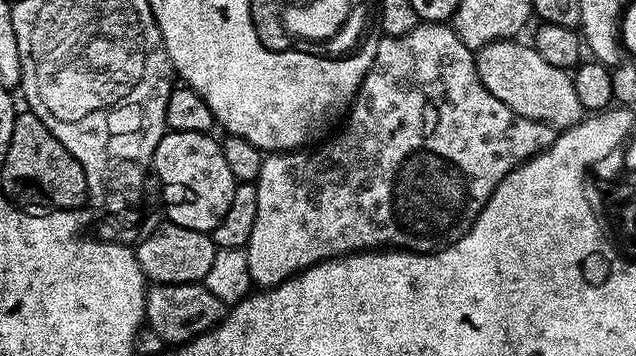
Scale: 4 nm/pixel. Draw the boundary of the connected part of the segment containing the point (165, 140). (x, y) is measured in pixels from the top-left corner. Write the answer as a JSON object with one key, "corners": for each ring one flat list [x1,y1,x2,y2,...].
{"corners":[[165,131,152,155,154,176,160,179,164,187,164,212,169,221,178,226,186,226,190,230,211,233,218,222,226,214,230,206,230,198,234,194,238,181,230,174,230,166,226,166,224,150,219,139,211,140,211,135,203,132]]}

